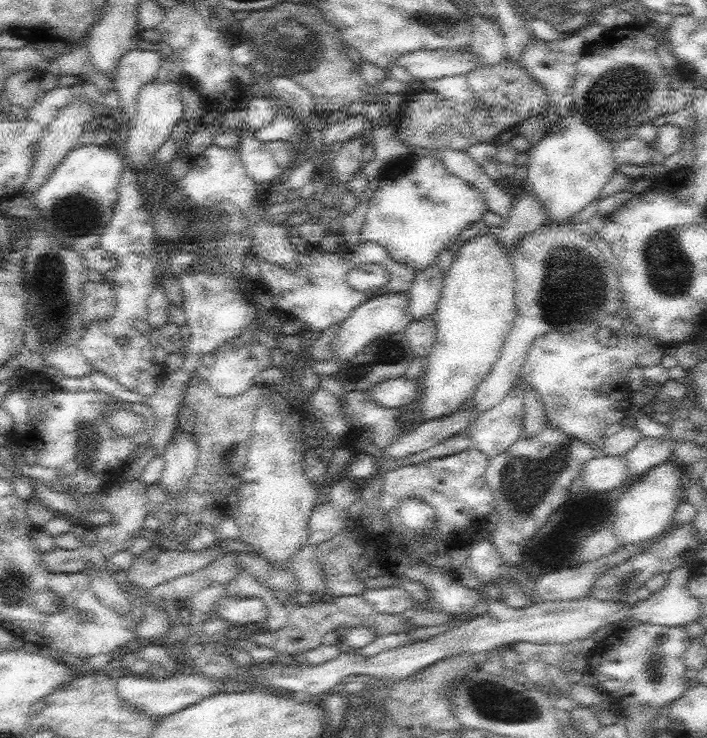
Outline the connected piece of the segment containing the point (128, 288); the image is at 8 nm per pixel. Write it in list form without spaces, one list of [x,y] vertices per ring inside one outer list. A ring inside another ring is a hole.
[[[123,170],[119,182],[119,200],[115,204],[113,218],[109,228],[105,228],[101,236],[101,248],[117,258],[115,270],[101,278],[101,282],[109,284],[109,288],[115,290],[115,310],[111,318],[89,322],[77,348],[93,364],[97,372],[115,378],[125,390],[137,392],[139,396],[149,396],[159,388],[161,384],[159,376],[165,368],[163,364],[159,366],[155,362],[155,346],[149,342],[153,326],[147,320],[149,296],[159,278],[157,260],[161,248],[157,248],[153,214],[147,204],[147,196],[141,192],[141,188],[143,186],[135,182],[135,176],[129,170]],[[121,336],[127,338],[127,344],[119,344]]]

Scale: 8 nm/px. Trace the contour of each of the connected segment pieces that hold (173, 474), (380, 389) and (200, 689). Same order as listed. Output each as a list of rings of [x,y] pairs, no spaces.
[[[179,428],[171,444],[167,446],[163,458],[165,458],[165,470],[159,484],[167,492],[177,494],[187,486],[197,468],[199,446],[193,432],[187,428]]]
[[[395,378],[395,380],[379,382],[379,384],[375,384],[373,388],[363,390],[363,392],[367,392],[367,396],[369,396],[375,404],[379,404],[379,406],[383,406],[383,408],[391,408],[391,410],[395,410],[397,406],[403,406],[403,404],[409,404],[409,402],[417,402],[417,400],[419,400],[419,394],[421,394],[421,388],[419,388],[419,380]]]
[[[191,670],[189,674],[181,674],[177,678],[163,678],[163,680],[153,680],[153,678],[141,678],[141,676],[123,676],[115,682],[115,694],[123,704],[131,704],[135,710],[141,710],[143,714],[151,718],[163,718],[173,712],[179,712],[187,706],[193,706],[213,694],[219,694],[219,684],[205,678],[203,674]]]

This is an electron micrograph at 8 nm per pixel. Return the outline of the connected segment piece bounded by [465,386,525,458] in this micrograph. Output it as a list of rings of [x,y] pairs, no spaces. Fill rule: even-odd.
[[[513,386],[509,394],[493,408],[469,422],[465,432],[471,438],[471,446],[481,450],[485,458],[507,452],[523,430],[525,400],[523,392]]]

